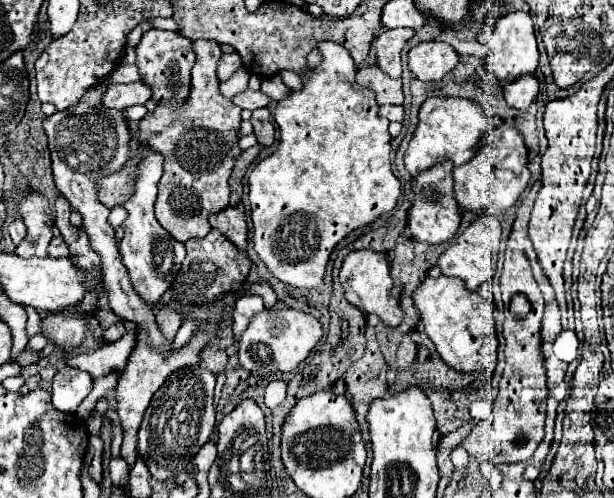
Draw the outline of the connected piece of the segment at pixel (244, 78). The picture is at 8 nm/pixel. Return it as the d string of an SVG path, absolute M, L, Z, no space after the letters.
M240 67L228 81L224 81L220 85L220 91L224 91L224 95L228 95L228 99L232 99L236 93L242 93L248 89L248 79L250 79L250 73Z

